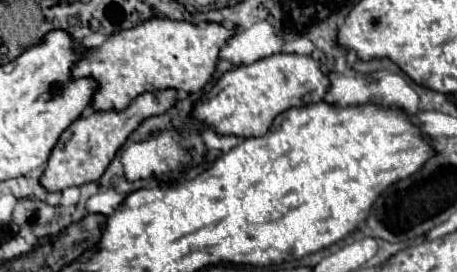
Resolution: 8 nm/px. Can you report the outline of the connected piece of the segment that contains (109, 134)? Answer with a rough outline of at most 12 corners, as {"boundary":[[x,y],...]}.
{"boundary":[[176,91],[76,119],[40,183],[62,191],[98,181],[126,137],[176,103]]}

